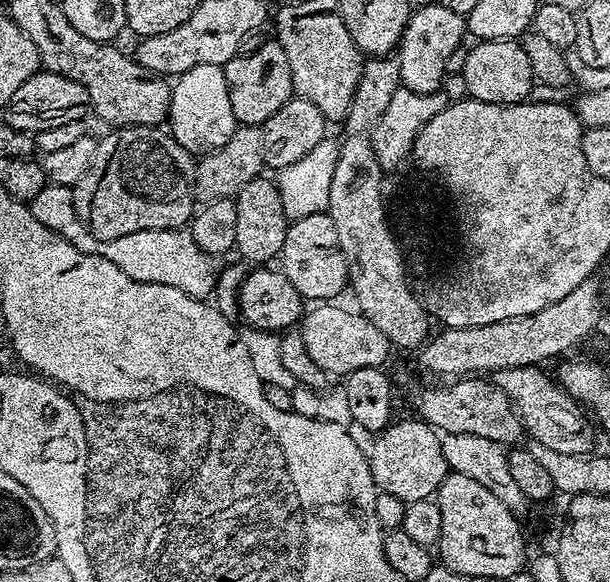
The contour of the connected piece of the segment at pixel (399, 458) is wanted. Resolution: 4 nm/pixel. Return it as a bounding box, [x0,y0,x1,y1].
[367,417,450,503]

